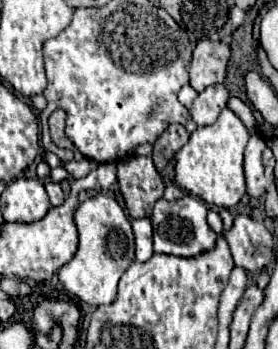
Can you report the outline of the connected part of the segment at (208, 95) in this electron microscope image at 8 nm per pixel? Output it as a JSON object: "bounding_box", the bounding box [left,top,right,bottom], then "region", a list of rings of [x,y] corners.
{"bounding_box":[189,84,229,126],"region":[[[215,84],[215,86],[209,86],[205,88],[191,104],[189,112],[191,112],[191,118],[197,126],[209,126],[217,120],[219,112],[225,108],[227,104],[227,98],[229,98],[229,92],[225,90],[223,84]]]}

